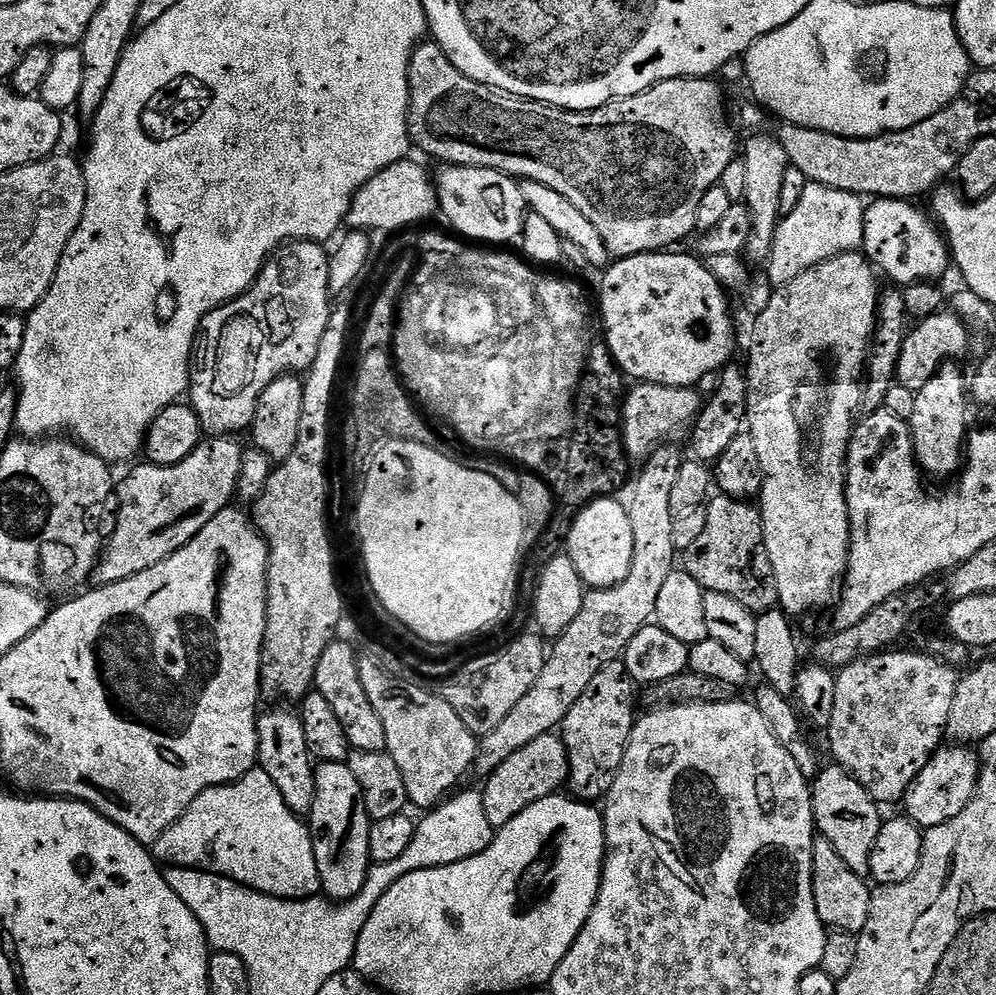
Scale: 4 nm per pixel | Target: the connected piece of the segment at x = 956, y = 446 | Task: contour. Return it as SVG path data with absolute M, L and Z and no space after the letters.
M948 362L936 369L934 378L915 392L914 414L908 419L912 432L912 445L916 451L916 462L921 473L928 476L955 477L961 471L966 455L968 428L968 404L970 405L970 384L960 373L961 365Z

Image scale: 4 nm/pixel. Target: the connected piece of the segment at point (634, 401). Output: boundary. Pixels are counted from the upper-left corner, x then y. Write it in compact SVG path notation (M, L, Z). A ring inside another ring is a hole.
M637 383L627 389L622 400L622 431L624 450L633 461L640 462L657 448L667 445L675 432L680 432L695 421L701 407L696 388L663 388L661 384Z

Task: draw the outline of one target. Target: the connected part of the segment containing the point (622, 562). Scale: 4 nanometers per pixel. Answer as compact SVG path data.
M601 498L579 509L575 513L576 521L568 532L566 554L572 559L574 566L578 566L578 574L589 589L618 586L618 582L622 582L622 578L630 574L630 562L634 562L634 530L630 530L627 507L618 501L616 498Z

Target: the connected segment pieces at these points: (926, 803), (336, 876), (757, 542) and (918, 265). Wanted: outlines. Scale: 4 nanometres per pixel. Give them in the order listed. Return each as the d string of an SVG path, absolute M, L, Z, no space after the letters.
M944 746L934 753L930 762L918 774L918 778L905 794L902 807L909 820L913 820L921 830L950 823L976 797L976 787L980 785L980 758L968 746Z
M347 763L320 764L316 770L316 789L314 790L314 810L307 817L306 823L312 833L314 858L318 862L318 874L322 892L329 901L343 902L352 900L362 890L368 877L368 869L372 864L370 858L370 830L373 819L368 815L366 802L362 798L362 786L358 786L358 778L348 768Z
M723 494L713 495L706 505L706 530L688 548L682 568L705 592L726 594L734 602L742 602L751 612L759 614L777 607L774 566L770 566L770 554L766 554L760 510L755 503Z
M876 198L864 210L864 244L862 251L873 268L884 272L893 280L893 285L907 286L936 282L950 268L948 241L935 219L927 211L915 208L907 200Z

